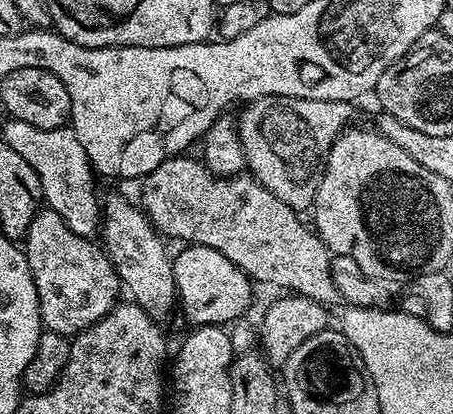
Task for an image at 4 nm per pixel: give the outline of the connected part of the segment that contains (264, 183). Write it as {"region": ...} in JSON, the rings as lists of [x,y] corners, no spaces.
{"region":[[[263,96],[248,103],[237,118],[237,131],[243,144],[245,165],[248,173],[267,192],[275,192],[283,204],[298,212],[312,207],[317,189],[321,183],[321,173],[325,171],[325,160],[335,140],[350,125],[354,107],[348,102],[328,102],[327,100],[303,100],[295,96]]]}

